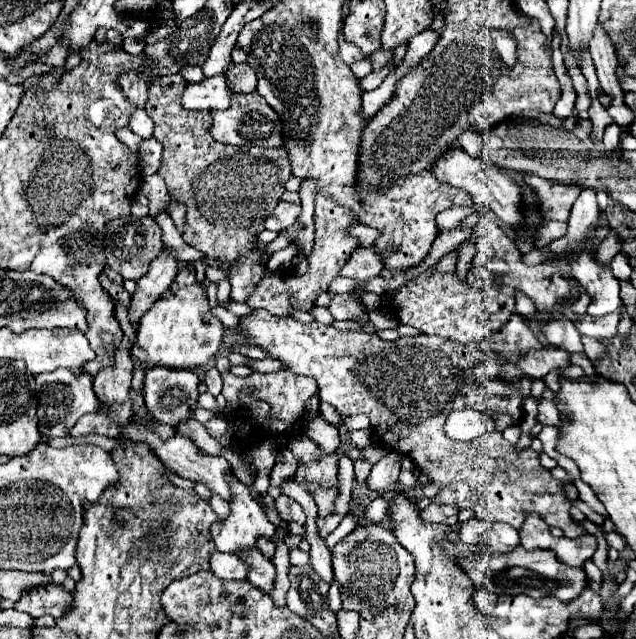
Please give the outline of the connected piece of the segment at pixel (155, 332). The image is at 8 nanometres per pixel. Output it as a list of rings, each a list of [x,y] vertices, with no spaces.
[[[180,264],[170,288],[160,296],[158,302],[154,302],[152,310],[148,310],[140,318],[138,340],[132,348],[132,358],[142,360],[146,368],[150,368],[152,364],[160,364],[168,368],[202,366],[218,352],[222,334],[224,334],[224,326],[218,318],[210,314],[206,290],[196,280],[194,266]]]

